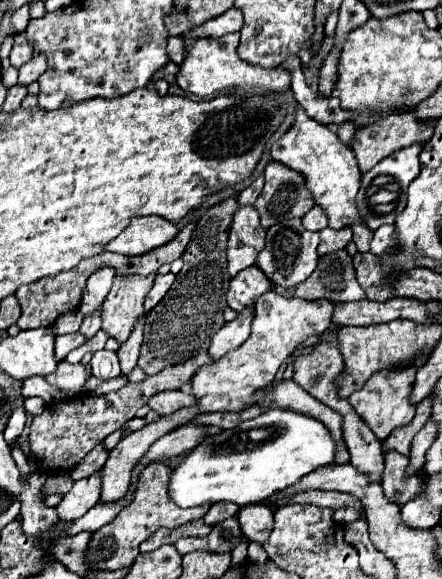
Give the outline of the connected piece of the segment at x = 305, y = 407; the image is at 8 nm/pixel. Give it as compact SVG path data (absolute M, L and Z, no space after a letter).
M293 379L289 381L281 381L277 385L273 385L271 389L259 391L259 405L269 409L269 407L283 407L283 409L293 409L305 415L311 415L315 419L319 419L321 423L325 423L331 431L331 435L337 439L337 465L343 465L350 462L350 455L345 449L343 443L343 435L341 435L341 415L337 415L335 411L331 411L329 407L325 407L323 403L317 403L317 399L313 399L307 391L303 391Z

